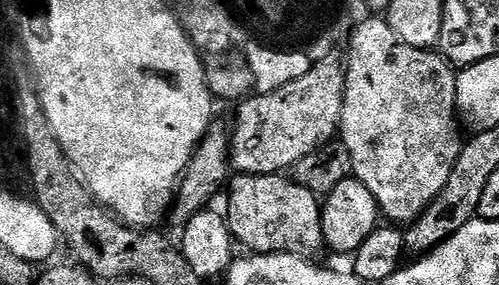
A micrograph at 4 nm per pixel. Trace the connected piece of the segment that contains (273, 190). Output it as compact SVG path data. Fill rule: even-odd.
M271 173L266 176L246 176L237 174L231 178L228 185L228 209L226 220L233 238L240 242L253 254L286 253L305 259L316 259L322 251L325 252L324 232L321 227L323 213L319 198L293 178L285 174Z

